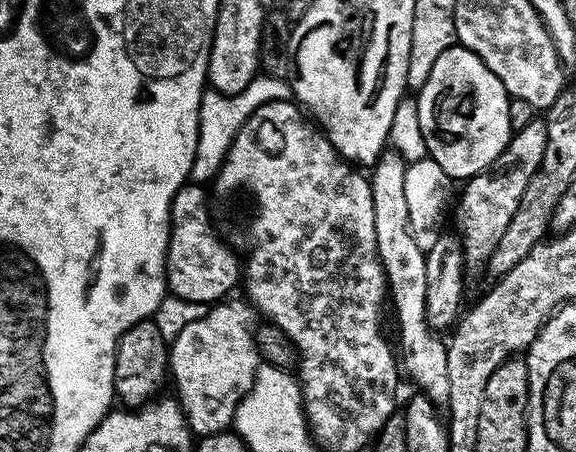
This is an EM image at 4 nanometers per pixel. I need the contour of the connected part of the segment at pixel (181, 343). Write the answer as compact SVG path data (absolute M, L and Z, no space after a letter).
M222 300L217 304L211 305L206 315L200 318L200 320L193 320L178 336L176 336L174 342L169 343L168 349L170 351L170 365L168 367L169 377L172 379L172 386L176 391L176 397L182 406L182 411L186 416L186 422L190 426L190 433L194 436L205 436L207 434L221 434L233 423L234 413L238 407L238 402L243 396L247 394L252 388L254 383L254 377L258 371L260 365L260 357L258 354L257 344L255 342L255 329L256 321L256 310L249 301L241 300L242 302L230 302L231 300Z

